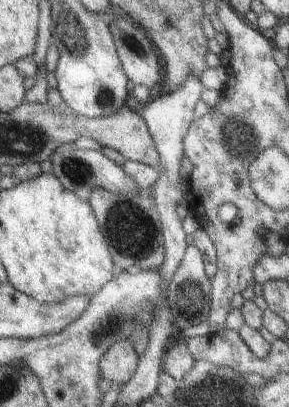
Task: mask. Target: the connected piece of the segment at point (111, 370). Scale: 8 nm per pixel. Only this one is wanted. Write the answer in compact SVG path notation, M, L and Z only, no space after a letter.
M130 340L115 342L101 358L101 377L121 386L131 380L137 368L139 355Z

